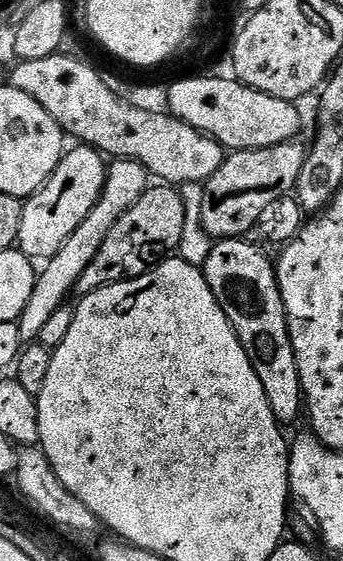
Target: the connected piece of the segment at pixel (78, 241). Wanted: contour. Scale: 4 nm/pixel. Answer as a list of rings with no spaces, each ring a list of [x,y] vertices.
[[[116,158],[107,170],[107,183],[103,186],[101,197],[97,205],[93,205],[93,213],[73,229],[73,234],[69,236],[69,241],[57,249],[57,253],[52,259],[46,260],[42,264],[41,270],[36,274],[33,293],[29,293],[29,305],[21,313],[17,320],[21,329],[21,341],[23,344],[36,342],[41,333],[42,327],[68,302],[67,298],[72,298],[77,281],[81,281],[81,273],[97,257],[97,249],[105,245],[105,237],[109,237],[109,232],[113,230],[113,225],[121,221],[121,217],[131,206],[140,199],[149,186],[149,172],[143,164],[136,159]]]

